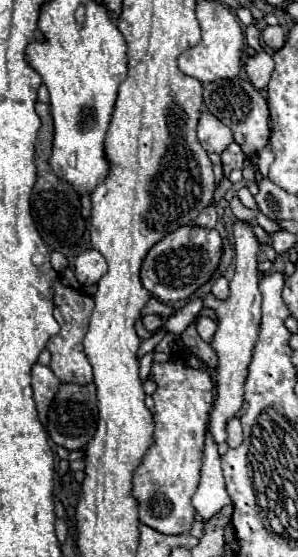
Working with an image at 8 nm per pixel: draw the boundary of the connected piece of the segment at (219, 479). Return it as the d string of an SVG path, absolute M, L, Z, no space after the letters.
M211 438L205 440L203 450L203 468L201 468L201 482L193 496L193 508L201 518L215 516L223 506L231 504L231 498L225 490L221 458L217 454L217 444Z

